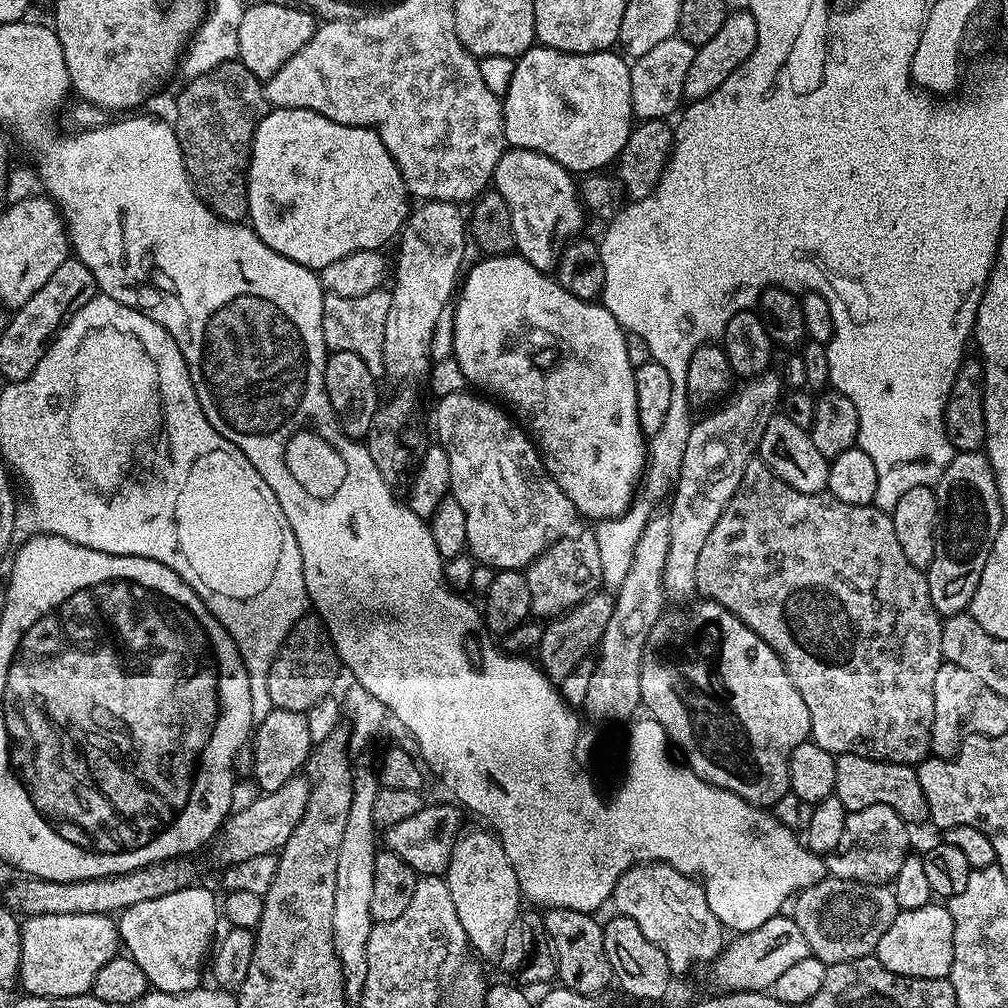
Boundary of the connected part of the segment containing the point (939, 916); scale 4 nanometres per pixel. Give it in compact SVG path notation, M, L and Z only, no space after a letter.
M933 902L918 910L897 911L886 934L878 938L874 959L899 976L942 980L951 977L954 962L954 922L943 903Z

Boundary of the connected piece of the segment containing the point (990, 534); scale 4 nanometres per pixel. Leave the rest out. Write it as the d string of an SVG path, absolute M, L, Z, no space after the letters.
M983 451L956 452L940 479L936 481L934 491L938 502L936 541L934 558L926 569L926 575L930 586L930 602L941 618L947 618L965 611L974 598L974 590L978 590L978 578L982 578L982 566L986 566L986 558L990 558L990 546L998 530L1005 527L1006 518L1002 514L994 470Z

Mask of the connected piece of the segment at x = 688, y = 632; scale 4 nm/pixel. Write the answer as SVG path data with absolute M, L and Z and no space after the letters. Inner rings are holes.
M704 598L699 602L701 604L693 603L691 605L693 608L688 613L669 611L661 616L660 621L654 626L654 630L646 642L646 650L642 654L641 705L646 712L648 708L647 715L651 719L660 723L662 730L668 735L669 741L675 747L676 744L680 747L679 755L682 757L683 763L687 764L694 774L698 774L698 778L702 778L707 784L713 784L722 790L730 790L734 794L738 794L738 798L742 798L758 808L771 809L773 807L771 804L776 804L784 795L786 797L789 795L788 763L790 754L799 744L805 743L813 735L810 710L806 710L806 702L802 698L802 694L798 694L798 686L794 686L790 674L780 661L780 656L774 654L774 650L766 642L762 642L762 638L758 638L758 634L754 634L754 630L750 630L750 626L743 624L737 616L730 614L730 610L726 610L716 600Z

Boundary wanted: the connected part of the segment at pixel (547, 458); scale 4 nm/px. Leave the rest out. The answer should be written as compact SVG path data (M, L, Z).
M518 254L478 259L475 264L467 269L466 275L459 285L454 305L452 356L455 357L467 383L473 389L503 402L519 417L523 427L530 433L546 470L558 482L558 486L564 491L566 498L570 498L570 502L575 506L581 517L589 516L592 522L599 522L621 516L632 505L633 500L638 495L638 485L645 475L648 463L648 444L638 422L638 394L634 394L636 369L632 367L630 358L626 354L626 333L623 326L614 318L614 314L610 314L610 310L606 310L603 303L574 298L574 294L570 294L570 290L562 290L560 283L549 273L530 266L530 262L526 262L526 258L522 258Z

